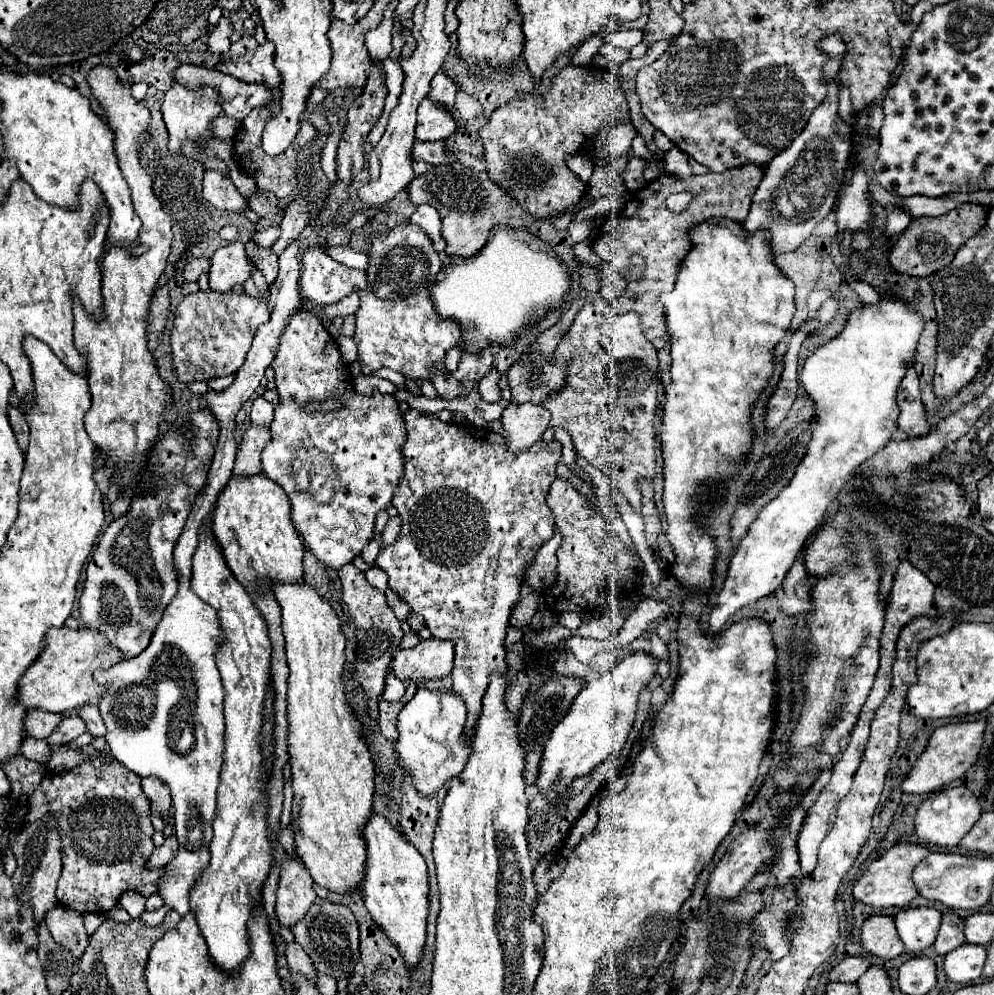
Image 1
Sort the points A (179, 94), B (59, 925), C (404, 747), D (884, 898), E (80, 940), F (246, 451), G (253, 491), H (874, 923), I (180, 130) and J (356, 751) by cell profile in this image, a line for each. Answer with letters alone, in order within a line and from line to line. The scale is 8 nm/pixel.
A I
B E
C
D
F
G
H
J

